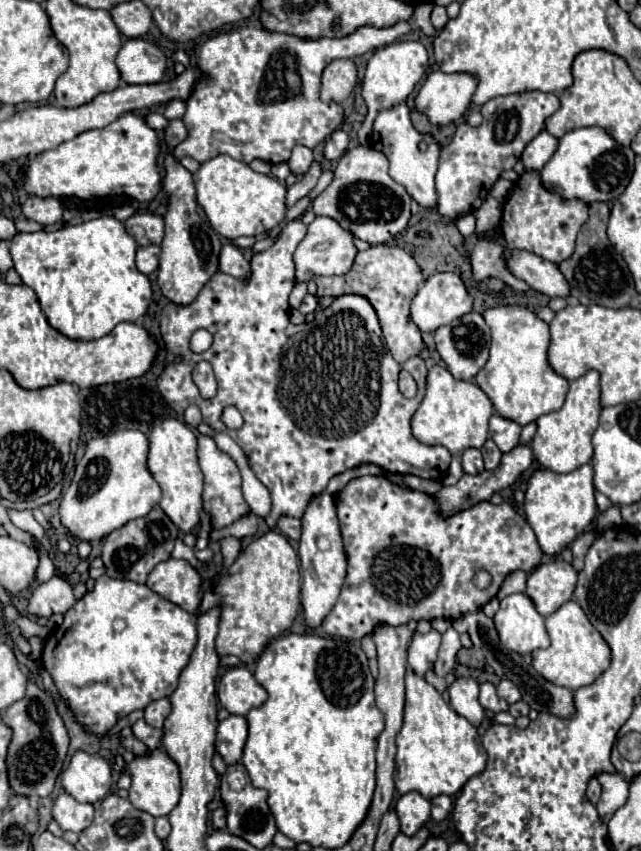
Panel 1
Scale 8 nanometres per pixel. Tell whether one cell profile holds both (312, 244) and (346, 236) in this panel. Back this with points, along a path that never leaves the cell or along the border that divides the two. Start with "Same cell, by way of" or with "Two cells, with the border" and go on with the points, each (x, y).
Same cell, by way of (313, 241)

